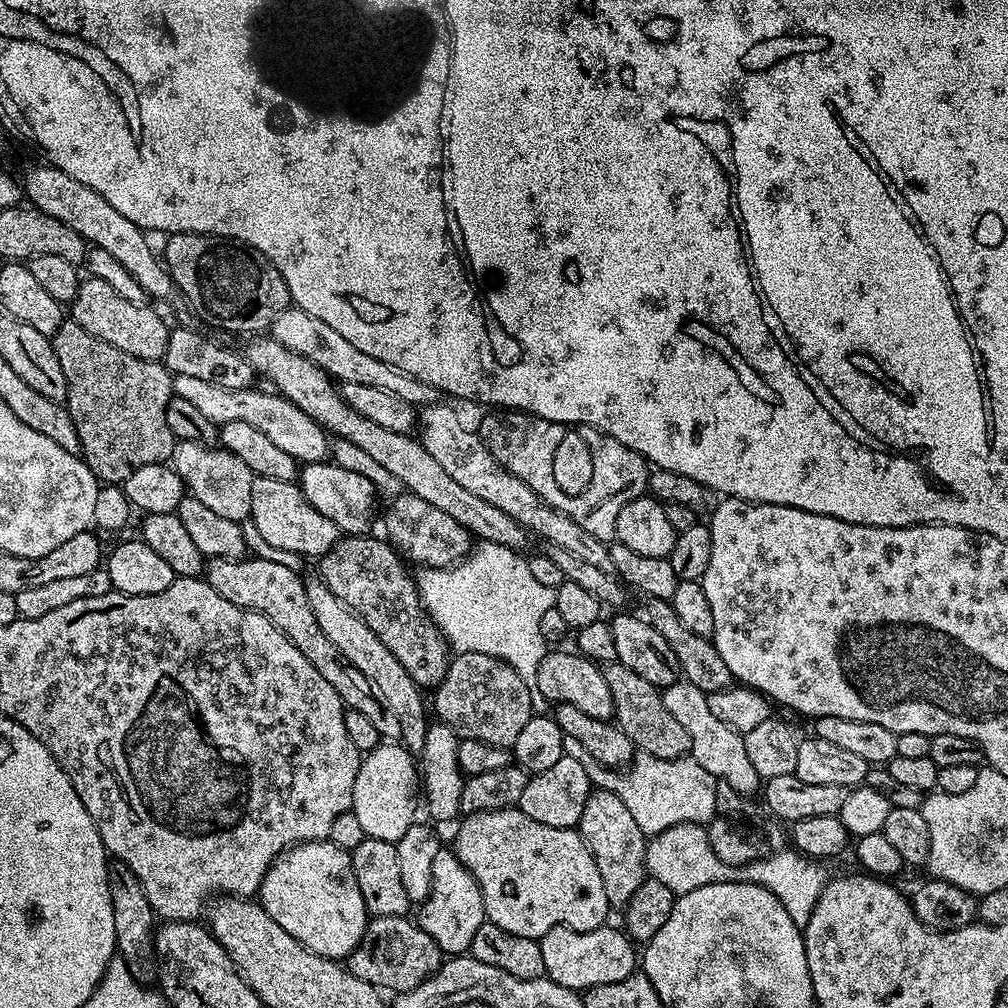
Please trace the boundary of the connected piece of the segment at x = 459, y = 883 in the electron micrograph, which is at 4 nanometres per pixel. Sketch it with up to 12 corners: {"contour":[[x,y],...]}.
{"contour":[[451,847],[434,858],[418,923],[444,954],[486,922],[474,877]]}

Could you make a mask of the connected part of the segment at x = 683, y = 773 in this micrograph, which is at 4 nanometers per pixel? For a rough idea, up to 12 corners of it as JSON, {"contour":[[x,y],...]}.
{"contour":[[564,735],[595,789],[646,836],[717,815],[719,780],[691,756],[639,751],[613,770]]}

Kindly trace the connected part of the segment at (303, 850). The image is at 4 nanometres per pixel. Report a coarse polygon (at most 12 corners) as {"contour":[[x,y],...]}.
{"contour":[[329,839],[276,857],[258,903],[337,962],[370,919],[349,849]]}

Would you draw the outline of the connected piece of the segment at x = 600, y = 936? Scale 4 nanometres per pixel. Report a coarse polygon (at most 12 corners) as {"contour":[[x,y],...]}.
{"contour":[[605,926],[539,940],[544,976],[587,990],[638,968],[633,941]]}

